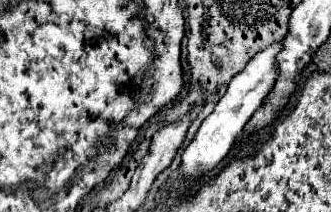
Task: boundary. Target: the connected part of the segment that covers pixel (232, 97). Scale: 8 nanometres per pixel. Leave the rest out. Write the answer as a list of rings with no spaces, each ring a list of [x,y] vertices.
[[[274,42],[274,46],[268,46],[266,50],[258,52],[246,64],[246,68],[232,78],[226,94],[216,104],[214,112],[202,122],[194,140],[188,144],[188,148],[182,154],[180,170],[182,170],[182,174],[188,182],[194,182],[194,180],[202,178],[204,172],[212,170],[216,164],[220,164],[220,160],[226,158],[226,154],[230,152],[236,136],[242,134],[242,130],[244,130],[246,122],[252,118],[254,110],[258,110],[258,106],[262,106],[266,94],[274,88],[274,82],[278,78],[278,60],[276,60],[276,56],[282,50],[282,46],[284,46],[282,42]]]

